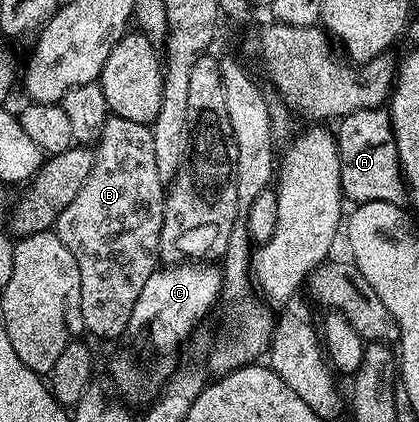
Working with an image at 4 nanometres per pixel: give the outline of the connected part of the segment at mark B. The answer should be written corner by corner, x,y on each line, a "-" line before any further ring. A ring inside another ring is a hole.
109,115
104,120
104,128
94,151
96,161
90,170
90,178
86,178
86,186
82,186
82,190
78,190
74,202
70,202
70,206
66,206
66,210
62,210
62,214
55,222
54,231
58,238
62,238
66,250
70,250
70,254
74,254
74,262
78,262
78,274
82,278
82,322
84,323
84,332
87,335
97,336
100,340
116,340
120,335
125,335
128,332
128,323
130,322
130,314
134,310
134,302
138,302
138,294
142,294
142,286
146,286
146,278
150,278
150,274
157,271
158,263
156,264
156,260
161,259
160,231
162,230
162,218
164,217
166,182
162,178
158,178
158,165
156,165
154,159
154,138
152,137
152,129
147,124
130,122
126,118

